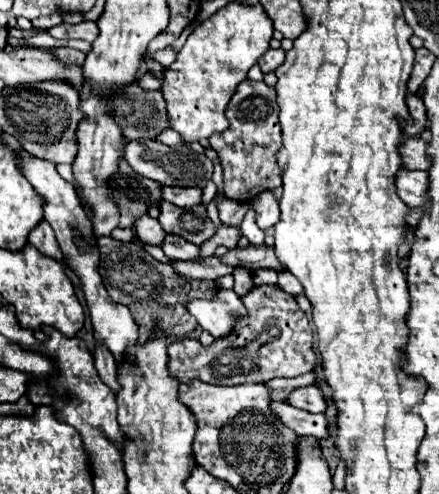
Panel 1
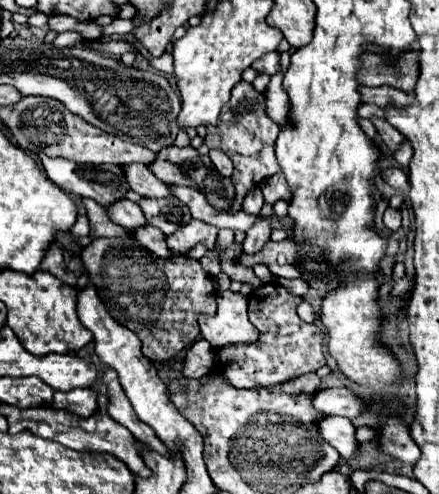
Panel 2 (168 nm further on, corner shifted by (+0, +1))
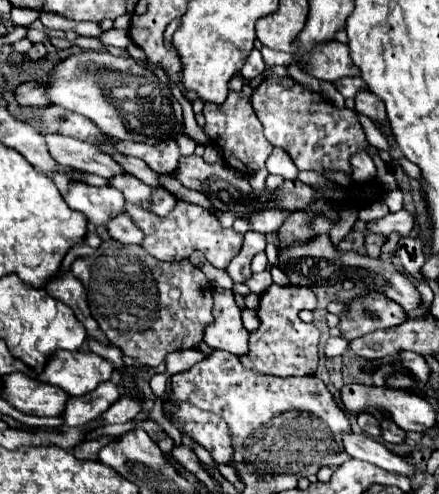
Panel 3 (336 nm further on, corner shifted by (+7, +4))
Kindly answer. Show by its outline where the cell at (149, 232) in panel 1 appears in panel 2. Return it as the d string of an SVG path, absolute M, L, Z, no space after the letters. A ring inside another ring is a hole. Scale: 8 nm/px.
M126 199L116 201L116 205L108 207L108 215L114 223L122 225L128 231L136 231L136 229L146 225L146 217L144 217L140 205L132 203L132 201L126 201Z

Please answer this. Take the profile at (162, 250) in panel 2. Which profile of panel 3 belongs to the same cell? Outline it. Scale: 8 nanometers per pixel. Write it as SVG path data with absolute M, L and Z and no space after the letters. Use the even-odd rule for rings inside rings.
M117 214L117 218L111 218L105 228L109 236L121 244L139 244L143 240L141 230L137 230L127 214Z

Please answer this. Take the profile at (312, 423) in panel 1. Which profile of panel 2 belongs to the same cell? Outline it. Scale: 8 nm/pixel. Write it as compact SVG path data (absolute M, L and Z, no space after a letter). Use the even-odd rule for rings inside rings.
M322 417L320 421L316 421L314 429L346 461L358 457L356 441L354 441L354 425L346 417Z

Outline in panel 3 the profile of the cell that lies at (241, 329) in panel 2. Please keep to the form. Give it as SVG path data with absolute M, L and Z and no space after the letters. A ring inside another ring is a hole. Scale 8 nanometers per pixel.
M217 286L213 292L213 298L215 298L215 306L213 306L215 322L207 326L203 342L211 350L225 350L235 356L247 354L249 332L241 322L241 310L235 304L233 292Z

